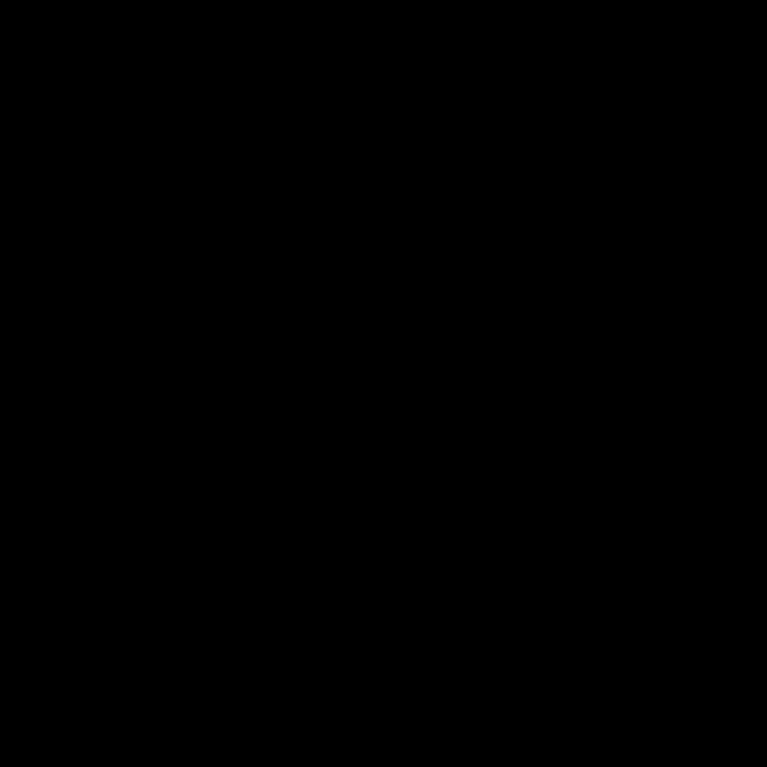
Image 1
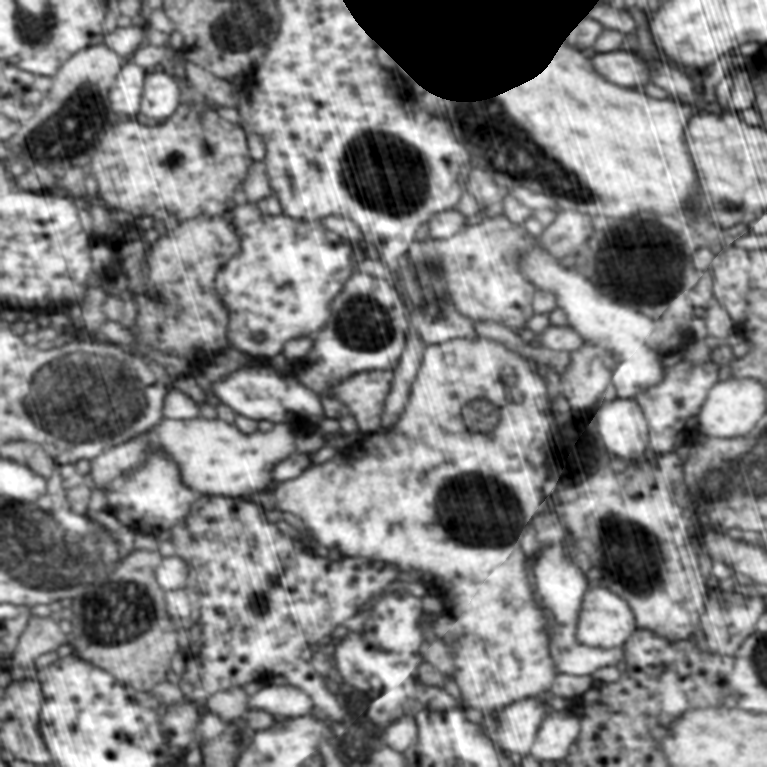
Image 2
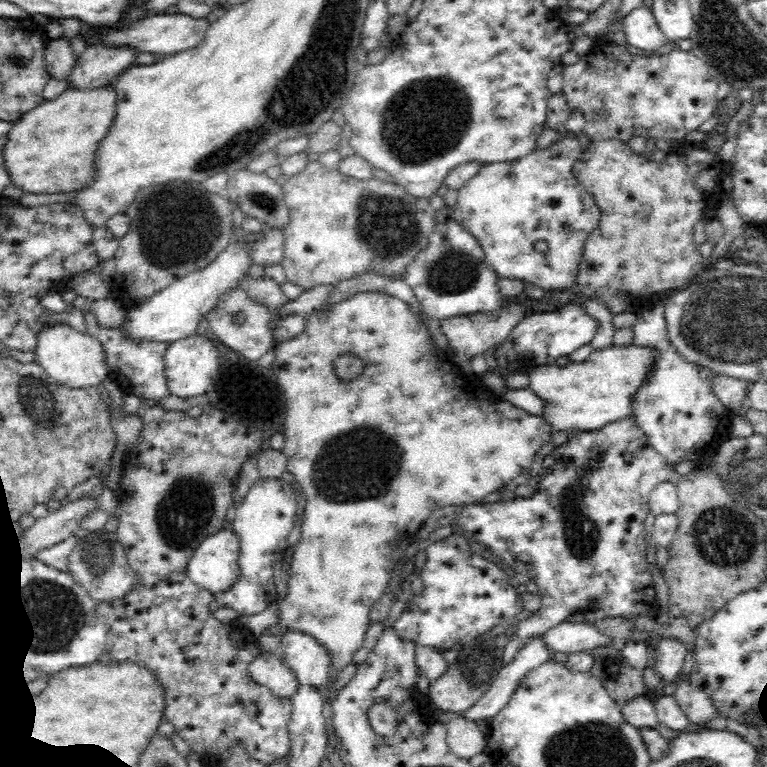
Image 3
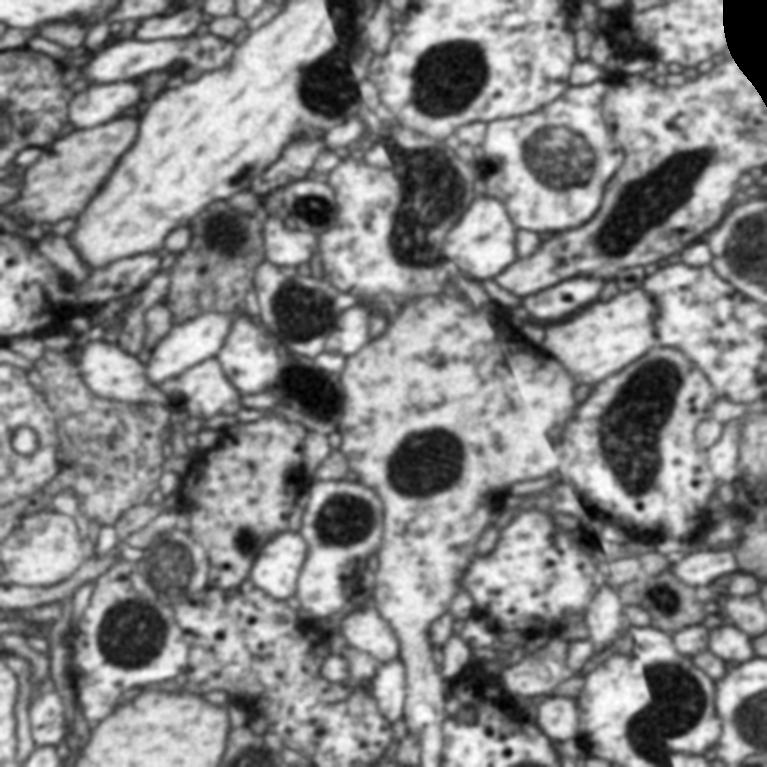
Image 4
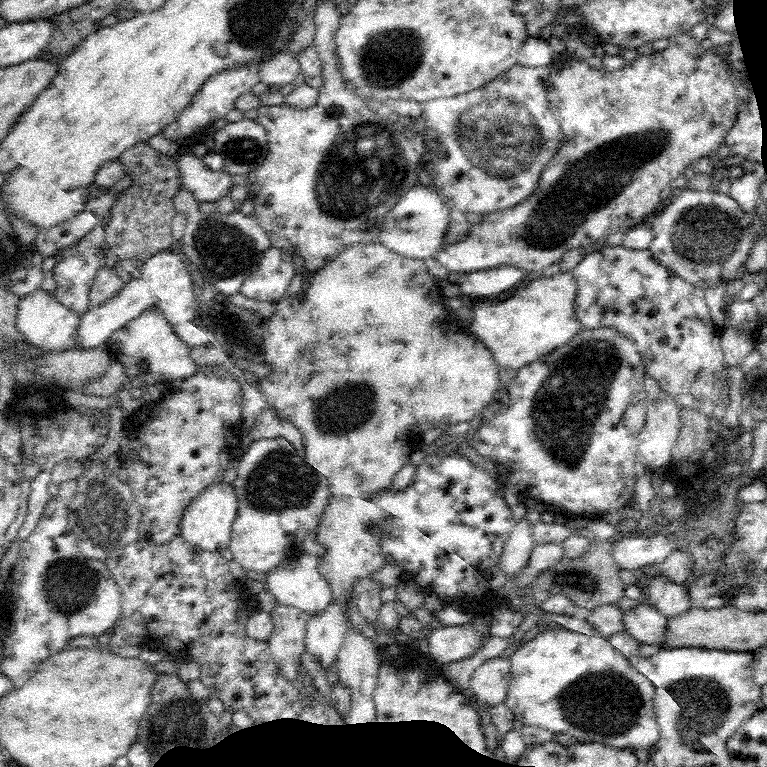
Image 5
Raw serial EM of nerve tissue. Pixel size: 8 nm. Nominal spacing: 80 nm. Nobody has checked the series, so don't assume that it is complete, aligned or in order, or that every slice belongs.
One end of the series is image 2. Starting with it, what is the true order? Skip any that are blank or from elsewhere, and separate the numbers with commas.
2, 3, 4, 5

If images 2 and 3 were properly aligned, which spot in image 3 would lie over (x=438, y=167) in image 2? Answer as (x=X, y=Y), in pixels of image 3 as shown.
(x=372, y=116)

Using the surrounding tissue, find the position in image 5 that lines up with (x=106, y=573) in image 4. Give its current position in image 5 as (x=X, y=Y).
(x=42, y=524)

